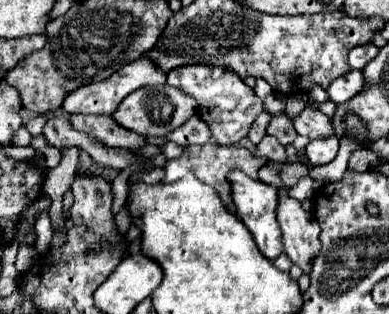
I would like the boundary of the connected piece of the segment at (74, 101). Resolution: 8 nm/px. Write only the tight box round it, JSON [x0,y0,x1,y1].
[64,58,166,114]

